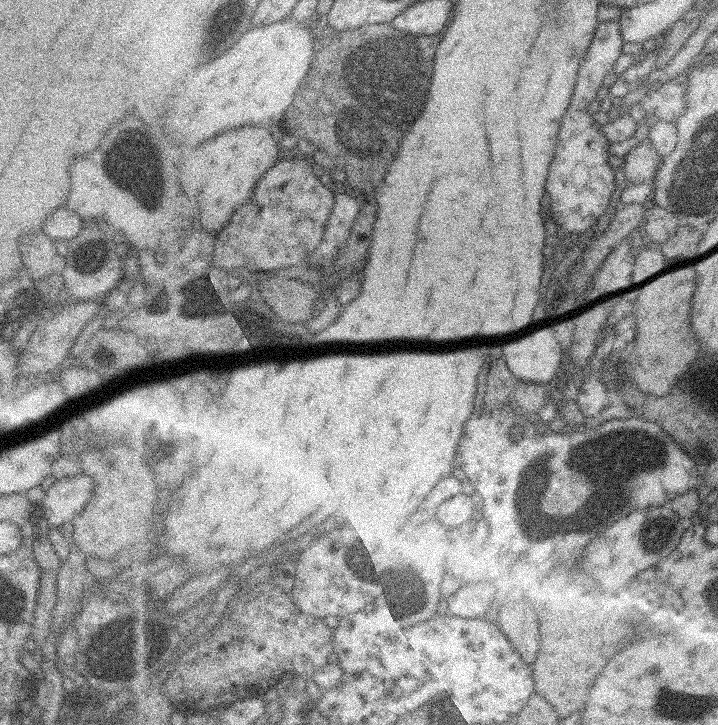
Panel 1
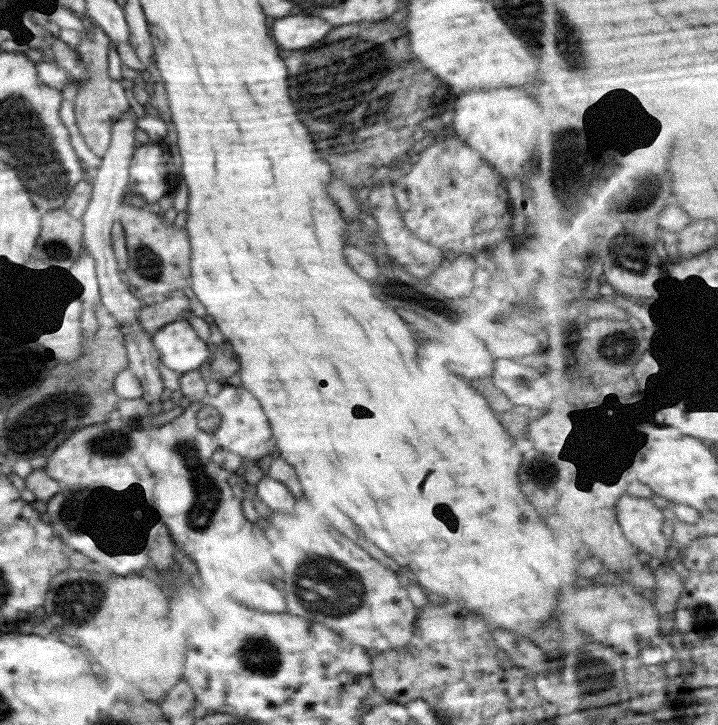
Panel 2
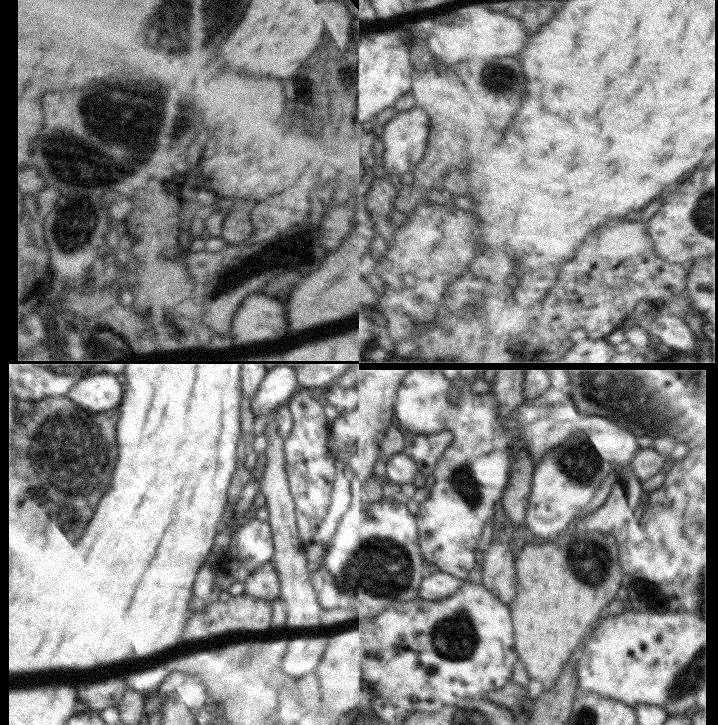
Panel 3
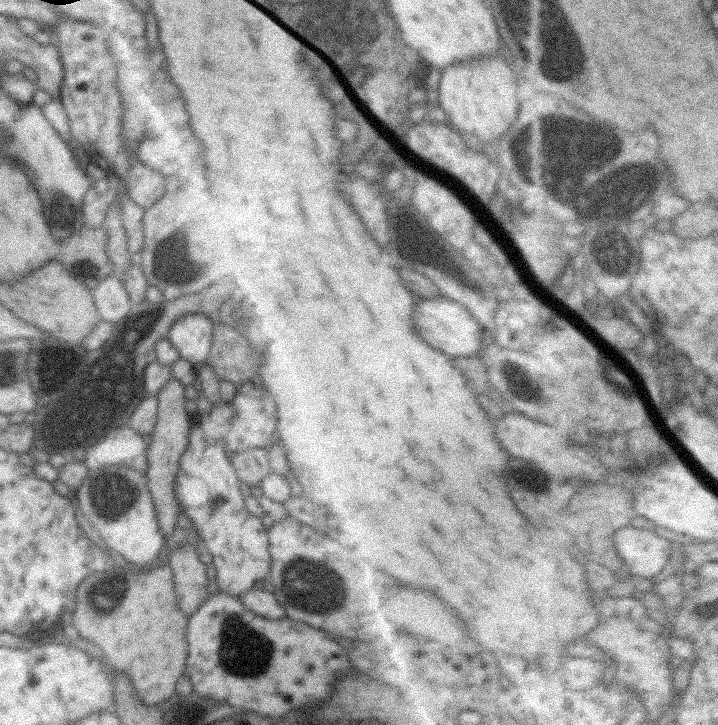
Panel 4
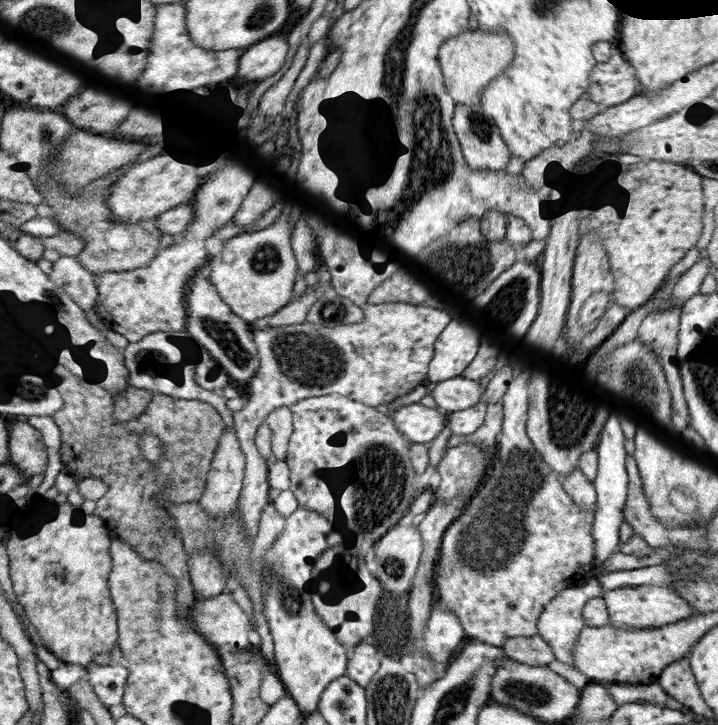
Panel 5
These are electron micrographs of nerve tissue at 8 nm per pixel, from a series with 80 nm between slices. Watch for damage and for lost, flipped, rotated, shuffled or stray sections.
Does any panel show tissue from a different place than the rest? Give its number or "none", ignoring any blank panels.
5

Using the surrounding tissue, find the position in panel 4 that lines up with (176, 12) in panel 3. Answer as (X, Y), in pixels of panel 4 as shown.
(552, 26)

